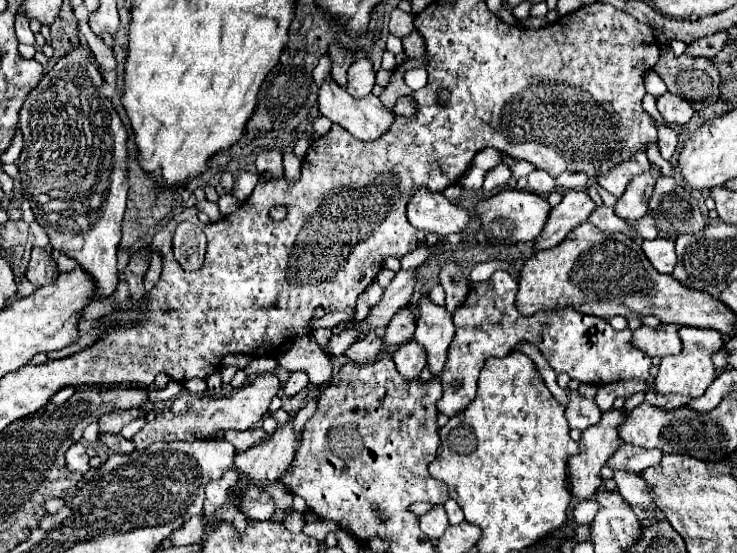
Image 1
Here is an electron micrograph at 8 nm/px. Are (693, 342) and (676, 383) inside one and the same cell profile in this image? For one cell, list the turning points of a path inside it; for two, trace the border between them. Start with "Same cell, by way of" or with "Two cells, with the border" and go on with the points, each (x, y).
Same cell, by way of (684, 363)

